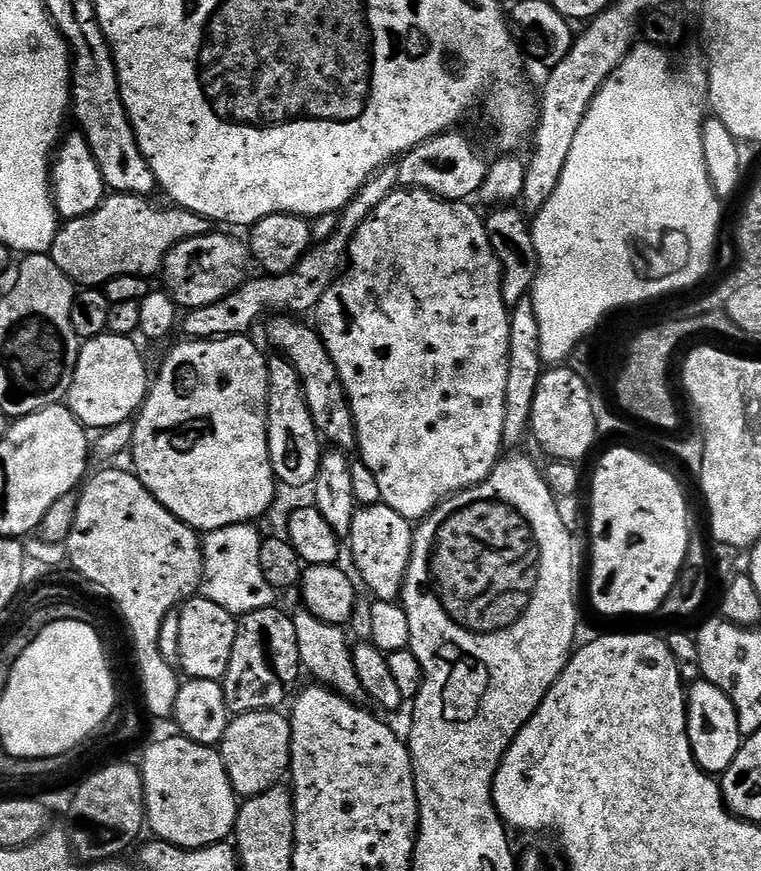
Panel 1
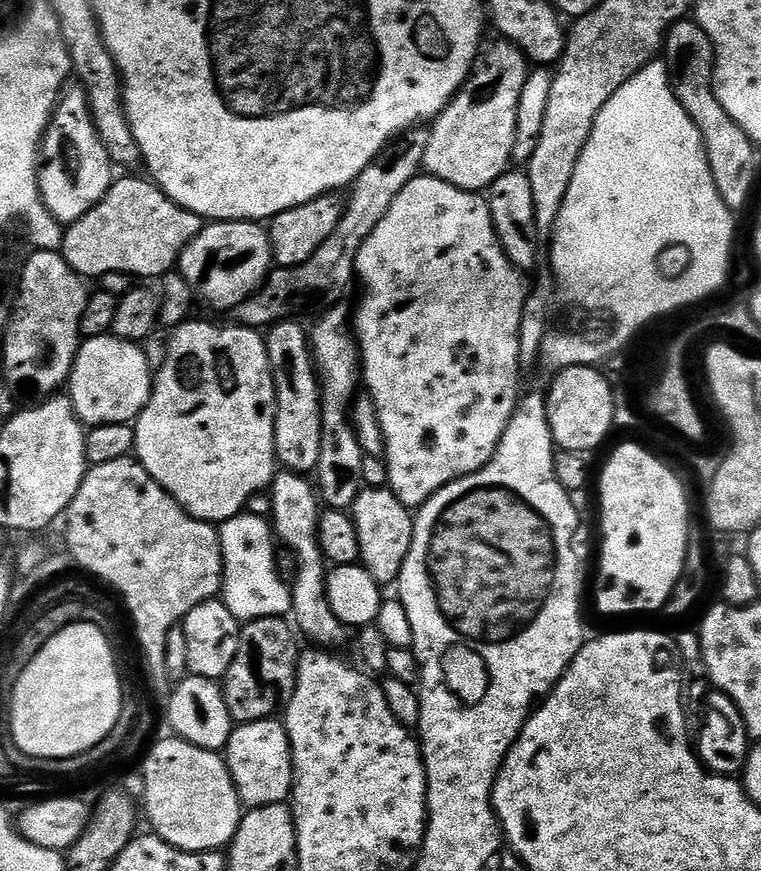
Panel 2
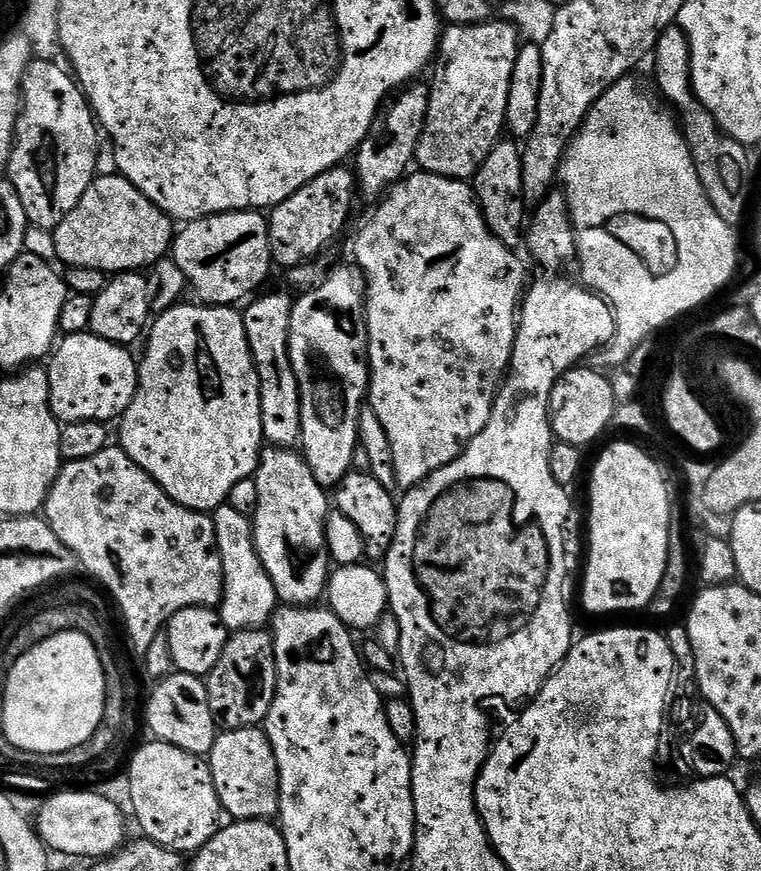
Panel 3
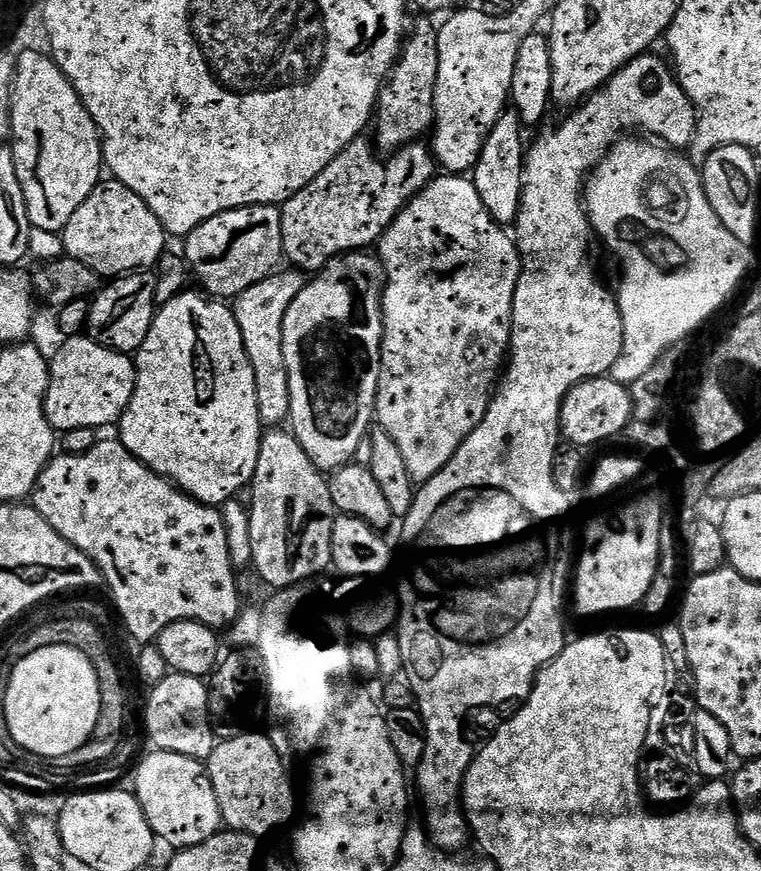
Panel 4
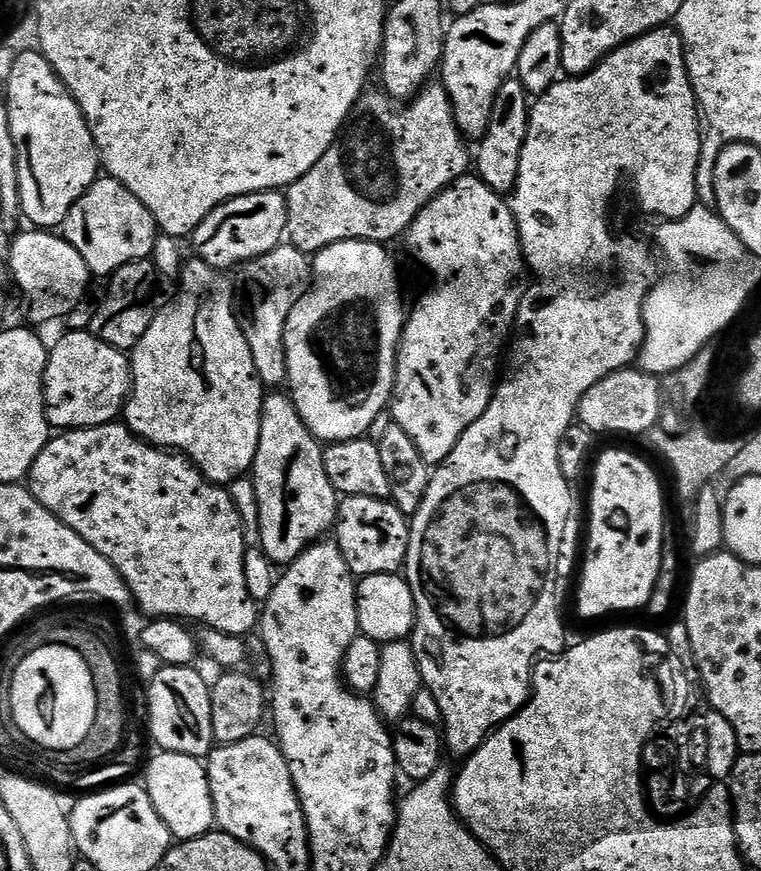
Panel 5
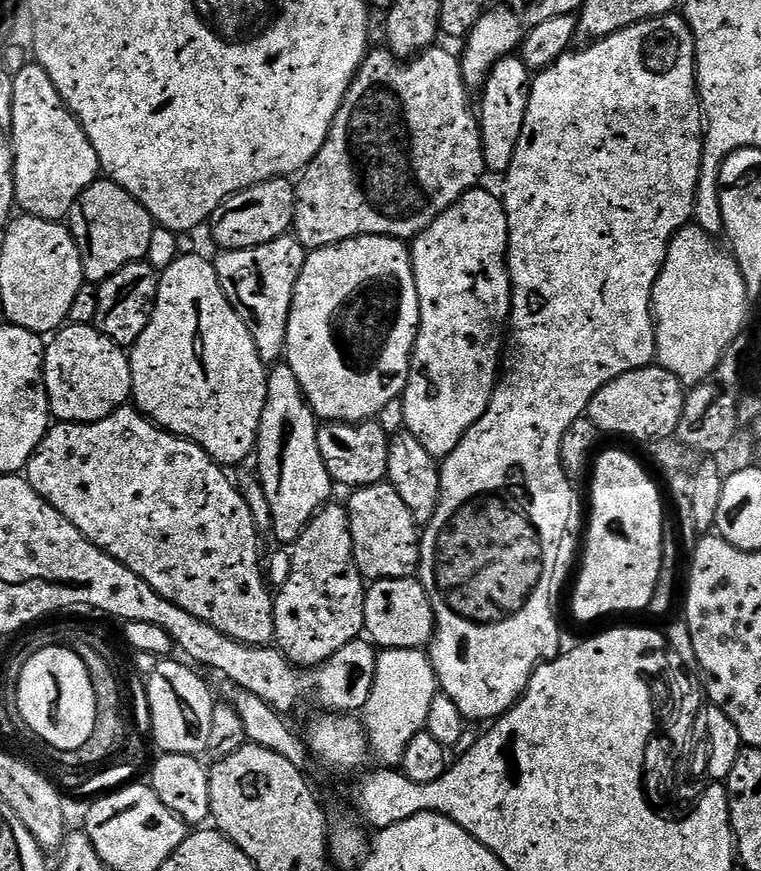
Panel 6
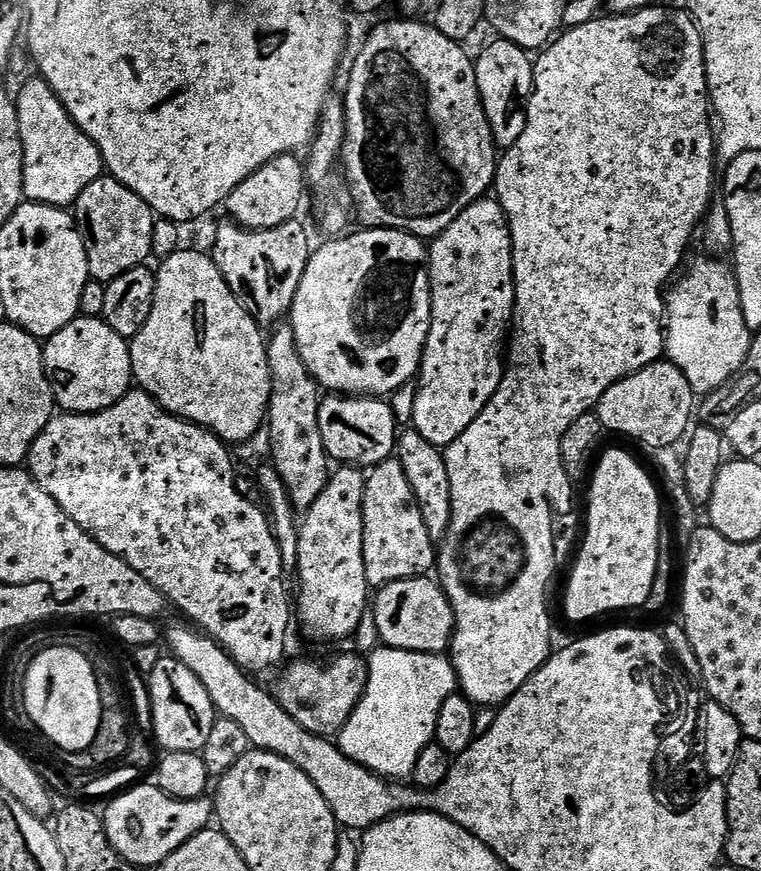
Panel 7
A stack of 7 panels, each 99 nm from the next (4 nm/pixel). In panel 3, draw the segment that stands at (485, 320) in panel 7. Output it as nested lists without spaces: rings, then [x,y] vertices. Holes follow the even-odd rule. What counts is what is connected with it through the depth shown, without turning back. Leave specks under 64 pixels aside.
[[[416,170],[395,185],[380,202],[380,209],[373,214],[372,221],[361,230],[360,237],[356,240],[356,260],[354,260],[355,267],[364,273],[364,278],[368,281],[366,311],[370,375],[366,400],[374,410],[374,414],[378,414],[378,422],[382,422],[386,430],[386,438],[390,438],[397,485],[407,490],[422,482],[428,475],[435,474],[442,466],[458,459],[465,446],[478,434],[482,434],[486,422],[490,422],[492,407],[496,404],[496,393],[500,391],[501,383],[512,362],[518,309],[522,303],[522,293],[525,291],[526,283],[524,284],[524,268],[520,265],[519,258],[515,256],[517,253],[504,245],[488,229],[487,222],[480,212],[475,191],[465,181],[451,180],[445,176],[435,176],[432,172]]]

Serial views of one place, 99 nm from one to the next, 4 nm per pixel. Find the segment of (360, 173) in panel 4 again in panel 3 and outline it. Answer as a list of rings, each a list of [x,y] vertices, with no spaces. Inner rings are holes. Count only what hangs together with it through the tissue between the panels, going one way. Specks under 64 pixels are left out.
[[[337,166],[314,178],[302,190],[290,194],[286,202],[271,209],[268,216],[268,233],[272,247],[272,259],[281,269],[298,265],[319,257],[320,252],[344,227],[352,216],[352,203],[358,197],[358,181],[347,167]]]

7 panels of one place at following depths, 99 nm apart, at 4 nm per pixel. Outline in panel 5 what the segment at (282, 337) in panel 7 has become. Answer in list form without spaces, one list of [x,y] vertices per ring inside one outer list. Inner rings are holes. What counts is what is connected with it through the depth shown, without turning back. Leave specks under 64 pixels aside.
[[[270,392],[264,397],[262,414],[260,415],[260,428],[259,428],[259,442],[258,453],[255,454],[255,462],[252,464],[252,471],[250,477],[254,481],[256,498],[258,500],[258,514],[259,514],[259,534],[260,541],[259,547],[263,548],[265,554],[274,562],[280,564],[279,566],[287,566],[297,559],[308,548],[309,544],[317,543],[324,534],[328,533],[335,527],[337,510],[339,508],[340,496],[336,489],[332,486],[323,462],[323,447],[319,440],[312,436],[309,428],[302,422],[301,416],[297,412],[297,408],[292,404],[291,397],[284,392]]]

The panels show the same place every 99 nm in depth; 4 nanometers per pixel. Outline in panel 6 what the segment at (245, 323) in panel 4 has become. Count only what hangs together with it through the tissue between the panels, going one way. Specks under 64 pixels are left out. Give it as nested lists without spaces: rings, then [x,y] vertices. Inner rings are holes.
[[[285,234],[274,238],[274,242],[266,242],[262,246],[250,246],[249,248],[242,248],[238,250],[224,250],[219,253],[220,257],[215,257],[214,263],[216,266],[216,273],[218,274],[218,282],[222,286],[222,290],[226,294],[226,298],[230,302],[230,306],[234,306],[234,310],[242,318],[242,322],[246,322],[246,330],[250,330],[250,338],[254,338],[254,346],[258,350],[258,354],[262,358],[265,366],[272,366],[277,363],[284,356],[284,347],[286,346],[286,330],[288,329],[288,319],[290,318],[290,310],[292,309],[292,295],[296,289],[298,278],[302,274],[302,266],[304,265],[304,258],[306,250],[301,244],[296,241],[295,235]]]

